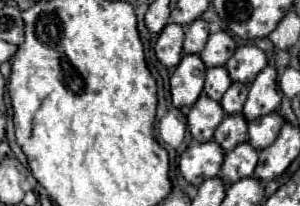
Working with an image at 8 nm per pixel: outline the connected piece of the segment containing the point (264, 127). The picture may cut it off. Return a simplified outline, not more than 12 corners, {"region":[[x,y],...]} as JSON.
{"region":[[279,112],[249,122],[249,140],[263,150],[283,126]]}

